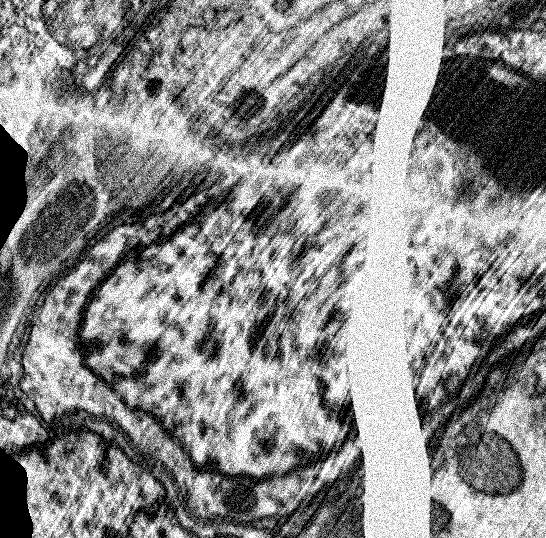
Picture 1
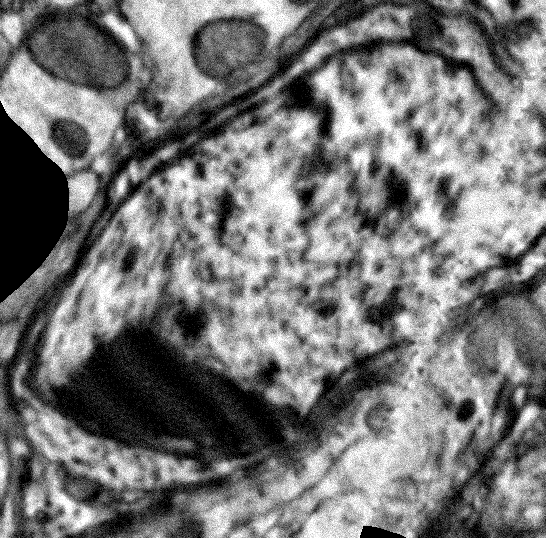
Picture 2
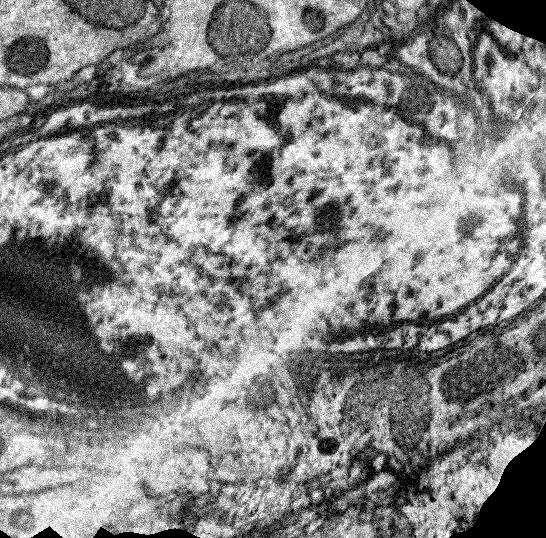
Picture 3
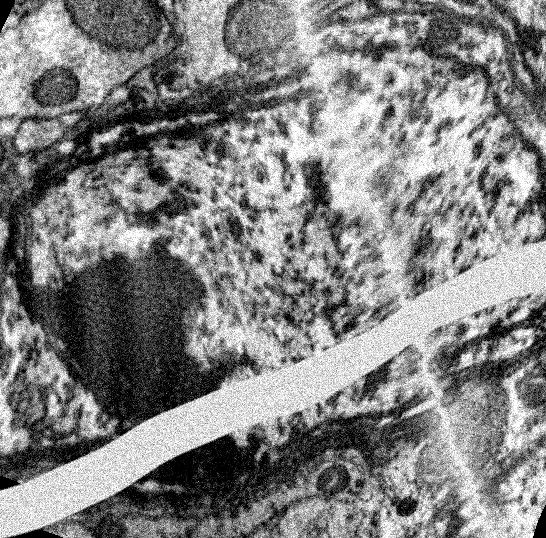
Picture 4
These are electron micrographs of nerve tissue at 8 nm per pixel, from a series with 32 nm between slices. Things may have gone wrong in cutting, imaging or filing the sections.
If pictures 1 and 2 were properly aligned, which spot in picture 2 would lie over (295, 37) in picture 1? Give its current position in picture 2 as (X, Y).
(341, 481)

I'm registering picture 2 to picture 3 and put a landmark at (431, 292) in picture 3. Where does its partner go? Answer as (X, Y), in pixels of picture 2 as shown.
(498, 239)

